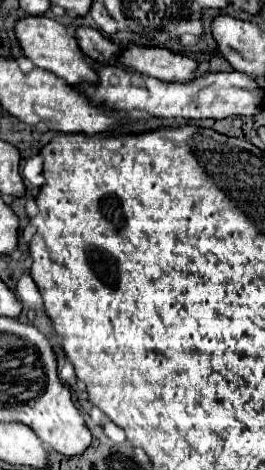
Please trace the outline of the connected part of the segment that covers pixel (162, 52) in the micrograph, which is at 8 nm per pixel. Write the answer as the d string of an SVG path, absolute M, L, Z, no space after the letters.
M129 46L123 52L123 64L129 70L139 74L147 74L151 78L163 82L189 82L197 78L197 62L195 58L179 52L171 52L167 48L143 48Z

